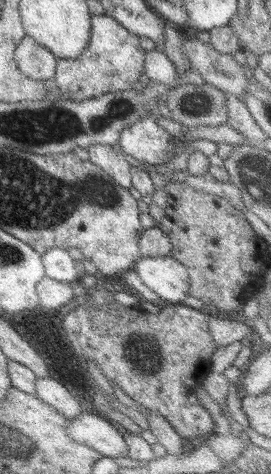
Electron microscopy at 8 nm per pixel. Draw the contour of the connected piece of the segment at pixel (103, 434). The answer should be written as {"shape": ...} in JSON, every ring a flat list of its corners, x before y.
{"shape":[[83,411,72,417,65,433,75,443,93,449,103,457,125,457,125,441,119,431,97,413]]}

